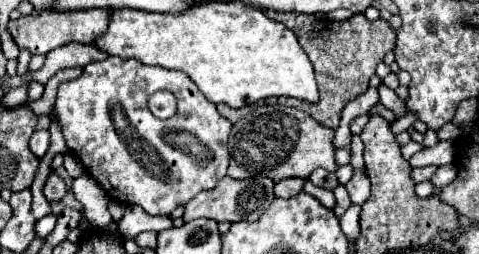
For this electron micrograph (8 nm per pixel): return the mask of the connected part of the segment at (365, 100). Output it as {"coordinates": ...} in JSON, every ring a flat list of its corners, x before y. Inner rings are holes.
{"coordinates":[[369,87,361,97,355,97,349,105,345,105,343,113,341,113,341,123,339,125,351,125,351,121,363,113,369,113,369,109,379,101,377,97,377,89]]}

